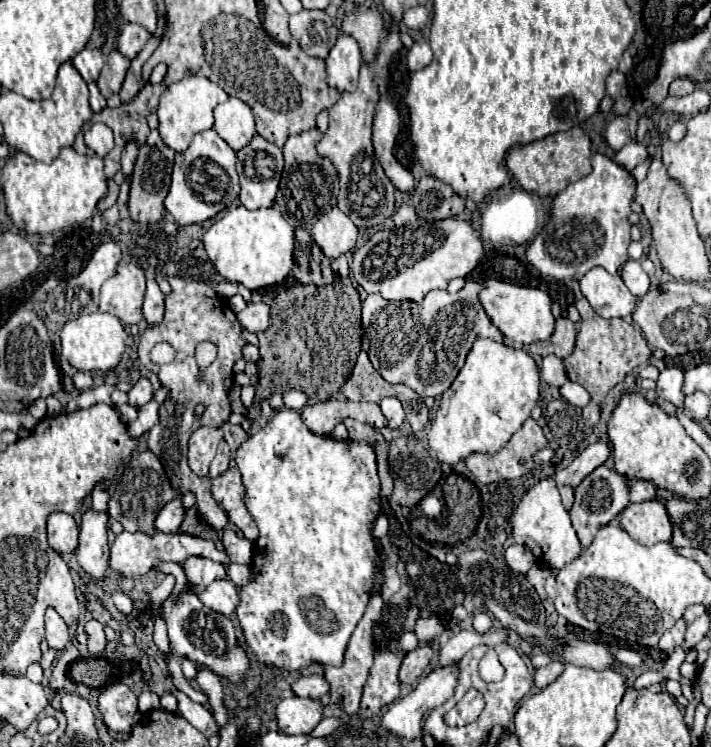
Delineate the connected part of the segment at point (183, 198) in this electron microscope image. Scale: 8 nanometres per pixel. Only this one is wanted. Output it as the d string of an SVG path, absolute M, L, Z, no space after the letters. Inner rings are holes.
M206 129L194 135L186 151L176 153L172 185L164 199L164 207L178 225L204 223L226 209L238 197L238 191L240 185L236 173L236 153L214 129Z

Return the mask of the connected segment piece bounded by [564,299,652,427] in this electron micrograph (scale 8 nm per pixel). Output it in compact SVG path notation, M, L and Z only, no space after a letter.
M586 299L576 301L576 309L580 311L580 331L576 337L574 353L564 359L566 373L570 381L580 383L584 389L588 389L592 401L582 411L582 421L586 427L594 427L600 417L600 401L606 397L610 389L614 389L632 369L646 365L650 359L648 343L642 335L642 331L632 325L626 319L602 319Z

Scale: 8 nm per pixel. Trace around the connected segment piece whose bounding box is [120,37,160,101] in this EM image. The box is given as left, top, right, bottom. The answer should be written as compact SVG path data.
M152 37L152 39L144 45L144 49L132 59L132 65L130 65L128 73L126 73L126 79L124 79L122 89L120 89L120 99L122 99L122 101L130 101L130 99L138 93L138 89L142 89L142 85L144 85L144 81L142 81L142 77L140 77L142 63L154 53L154 49L158 47L158 43L160 43L160 41Z

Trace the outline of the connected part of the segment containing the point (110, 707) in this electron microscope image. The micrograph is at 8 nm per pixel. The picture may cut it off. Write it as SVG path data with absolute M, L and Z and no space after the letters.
M116 683L102 691L98 699L98 711L110 731L130 731L134 713L138 711L138 703L134 693L126 685Z

